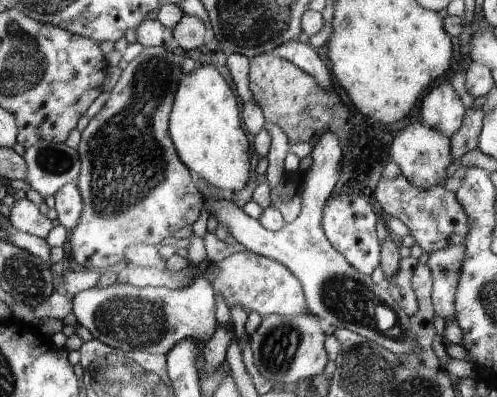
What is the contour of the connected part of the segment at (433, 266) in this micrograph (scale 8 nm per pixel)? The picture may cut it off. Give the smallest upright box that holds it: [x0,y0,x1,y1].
[427,245,466,323]

